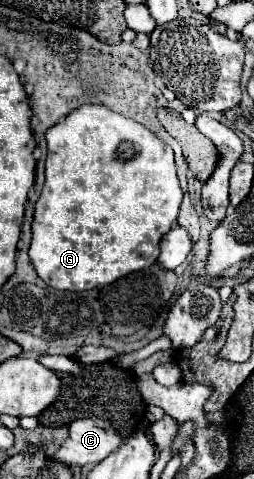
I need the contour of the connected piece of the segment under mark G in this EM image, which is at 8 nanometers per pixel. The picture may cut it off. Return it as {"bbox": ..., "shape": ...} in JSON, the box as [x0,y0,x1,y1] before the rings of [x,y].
{"bbox":[29,104,181,292],"shape":[[[85,104],[77,110],[73,110],[65,122],[55,124],[53,128],[47,130],[45,134],[47,138],[47,162],[45,162],[45,186],[41,192],[41,198],[35,204],[35,214],[33,214],[33,240],[29,246],[29,258],[31,264],[37,272],[37,276],[51,288],[57,290],[71,290],[71,292],[81,292],[81,290],[91,290],[91,288],[99,288],[99,286],[107,286],[111,282],[115,282],[117,278],[137,272],[141,268],[151,266],[157,260],[159,254],[159,240],[171,230],[173,222],[179,216],[181,210],[181,186],[177,180],[177,170],[175,170],[175,160],[173,160],[173,150],[171,146],[167,146],[165,142],[161,142],[153,132],[149,132],[145,126],[109,110],[97,104]]]}

